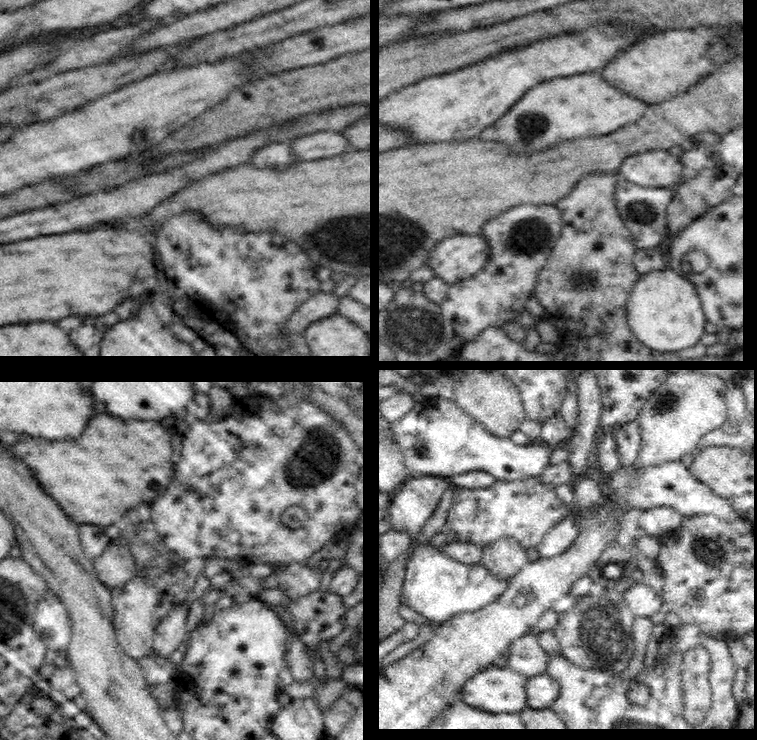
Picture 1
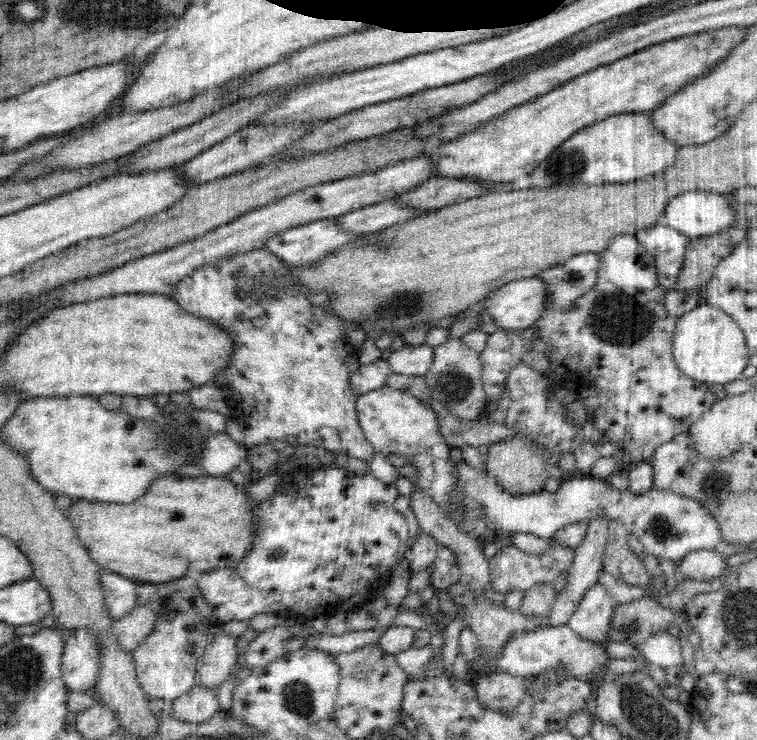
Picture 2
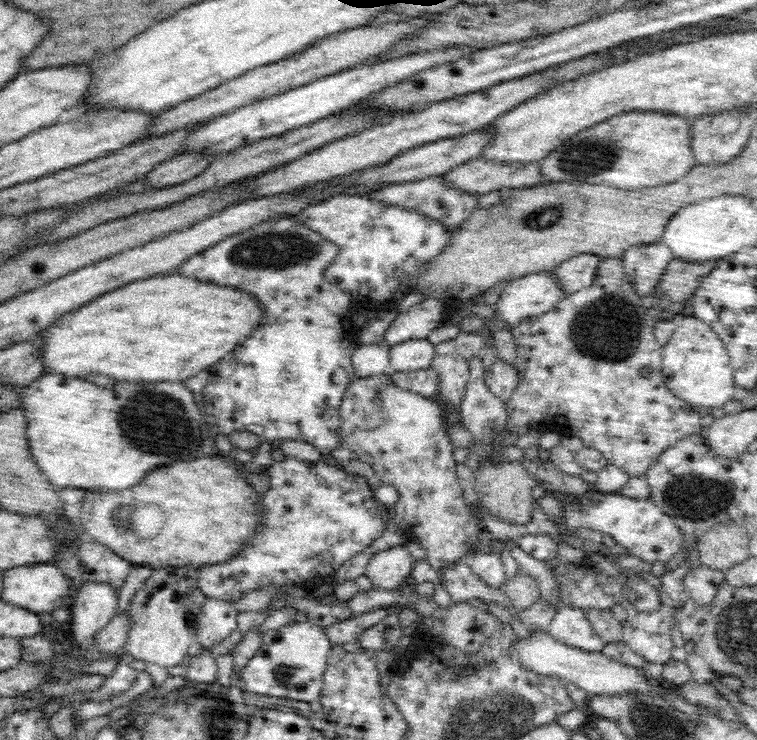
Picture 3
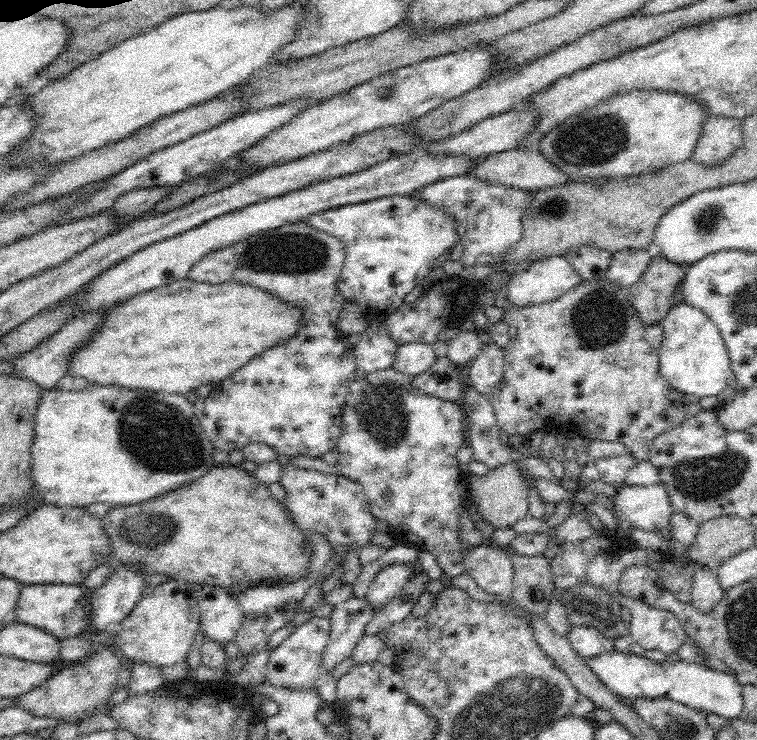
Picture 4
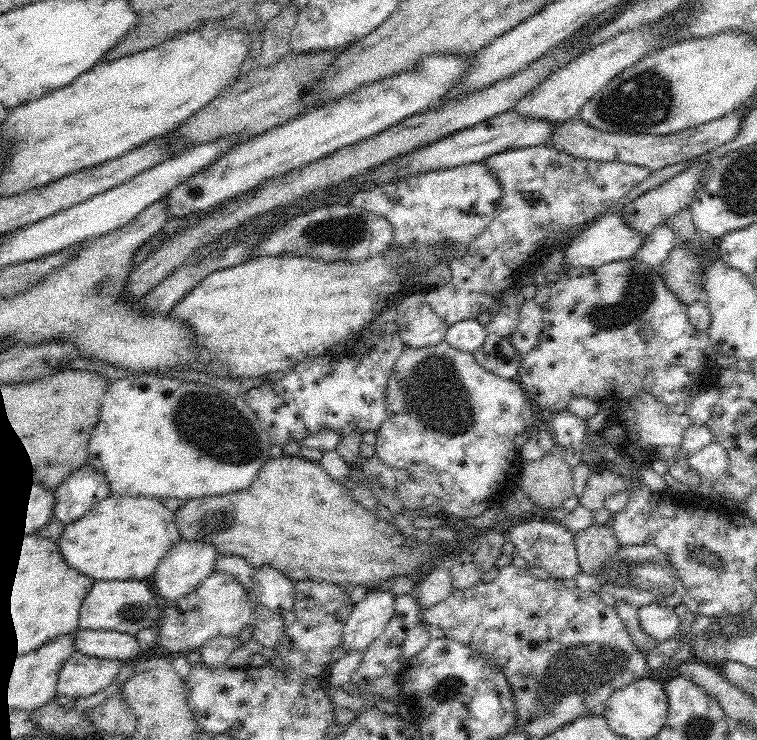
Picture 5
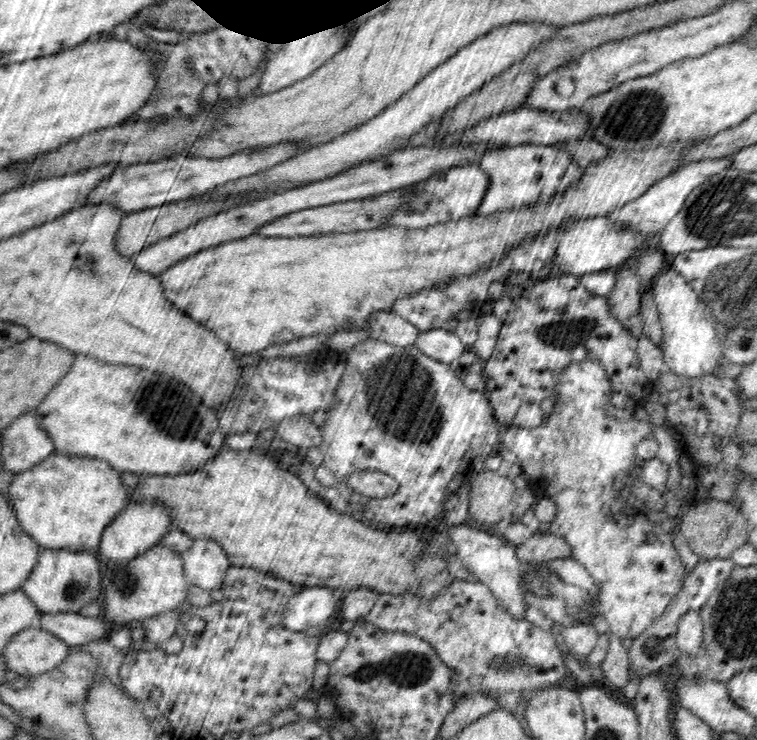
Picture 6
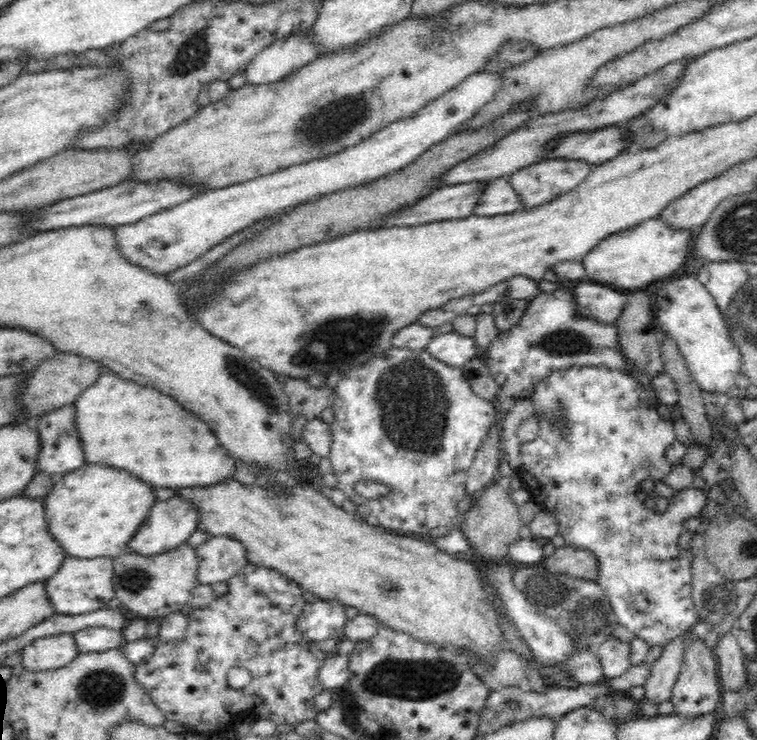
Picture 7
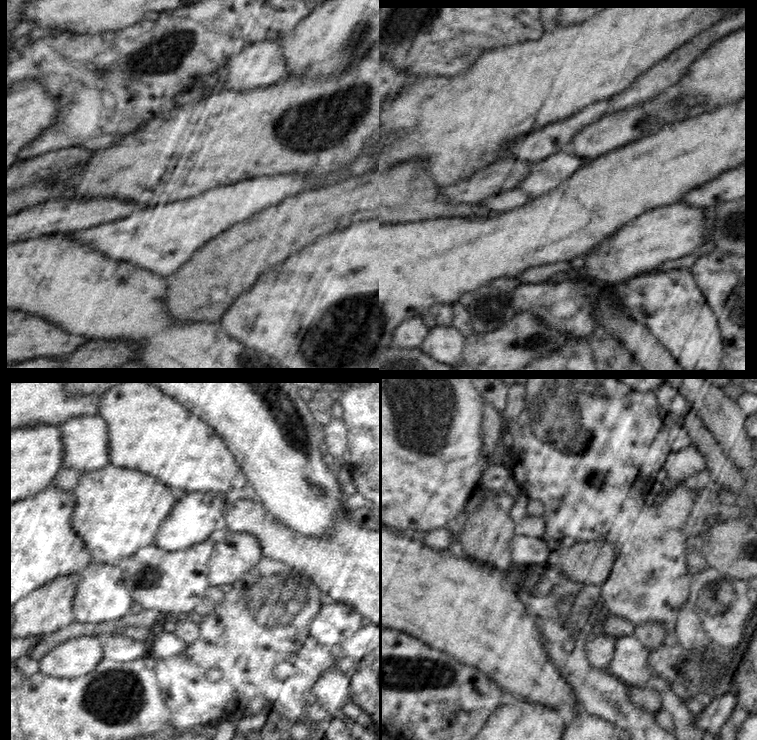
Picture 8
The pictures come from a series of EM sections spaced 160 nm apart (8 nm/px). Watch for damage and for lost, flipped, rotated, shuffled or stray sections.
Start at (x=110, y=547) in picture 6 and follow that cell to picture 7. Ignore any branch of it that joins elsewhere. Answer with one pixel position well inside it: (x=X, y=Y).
(x=169, y=522)

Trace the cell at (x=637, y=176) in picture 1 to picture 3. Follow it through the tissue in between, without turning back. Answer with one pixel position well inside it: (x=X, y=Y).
(x=711, y=230)

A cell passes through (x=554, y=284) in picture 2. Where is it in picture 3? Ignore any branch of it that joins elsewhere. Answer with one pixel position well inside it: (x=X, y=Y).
(x=577, y=273)

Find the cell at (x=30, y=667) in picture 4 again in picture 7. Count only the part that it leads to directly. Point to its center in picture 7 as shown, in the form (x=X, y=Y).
(x=52, y=652)

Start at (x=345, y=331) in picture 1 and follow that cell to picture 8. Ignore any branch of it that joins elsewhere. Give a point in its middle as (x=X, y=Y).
(x=410, y=433)

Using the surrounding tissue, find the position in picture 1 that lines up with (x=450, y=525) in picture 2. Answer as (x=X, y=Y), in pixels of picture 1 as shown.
(x=417, y=465)

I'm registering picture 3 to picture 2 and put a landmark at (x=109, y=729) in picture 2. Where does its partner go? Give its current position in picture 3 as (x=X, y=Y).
(x=106, y=710)

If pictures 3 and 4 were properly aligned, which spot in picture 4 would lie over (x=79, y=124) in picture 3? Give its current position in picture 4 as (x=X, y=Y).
(x=62, y=137)

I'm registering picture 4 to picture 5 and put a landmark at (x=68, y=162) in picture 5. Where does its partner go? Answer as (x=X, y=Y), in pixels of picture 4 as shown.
(x=35, y=166)

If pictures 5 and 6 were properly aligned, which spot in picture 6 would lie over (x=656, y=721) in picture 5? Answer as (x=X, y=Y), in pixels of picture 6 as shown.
(x=563, y=733)

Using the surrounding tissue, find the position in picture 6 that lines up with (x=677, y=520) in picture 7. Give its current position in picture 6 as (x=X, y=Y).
(x=661, y=507)

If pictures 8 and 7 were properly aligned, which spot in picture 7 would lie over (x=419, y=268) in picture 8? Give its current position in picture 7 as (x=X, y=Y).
(x=438, y=271)

